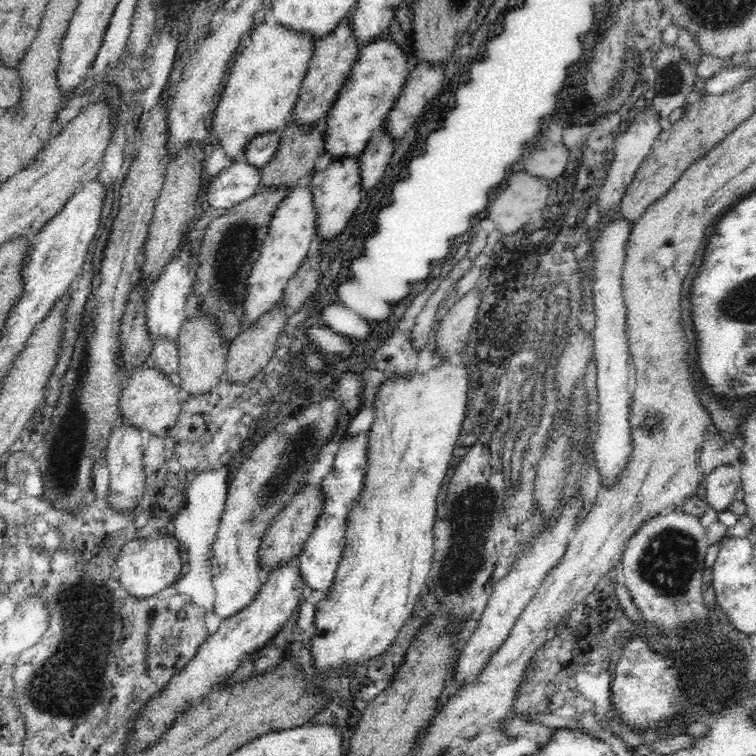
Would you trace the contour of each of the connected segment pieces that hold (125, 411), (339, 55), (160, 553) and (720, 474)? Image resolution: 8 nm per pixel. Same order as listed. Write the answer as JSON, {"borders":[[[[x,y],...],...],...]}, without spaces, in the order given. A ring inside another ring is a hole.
{"borders":[[[[149,360],[134,367],[130,373],[128,385],[123,389],[119,400],[120,419],[126,418],[127,422],[132,422],[140,430],[148,430],[153,435],[168,434],[181,411],[179,375],[176,372],[164,373]]],[[[355,7],[340,20],[335,30],[320,38],[313,50],[312,58],[309,60],[309,68],[306,78],[303,80],[299,92],[299,100],[296,101],[291,120],[313,125],[326,119],[329,111],[334,105],[337,94],[349,77],[352,68],[355,66],[360,50],[363,49],[361,40],[355,36],[355,30],[352,28],[352,14]]],[[[162,536],[158,540],[137,539],[128,542],[122,548],[119,558],[115,562],[116,577],[121,583],[122,589],[130,597],[134,596],[140,600],[157,596],[159,592],[173,586],[179,580],[178,574],[182,570],[184,551],[173,536]]],[[[732,464],[716,466],[701,480],[701,484],[706,487],[706,499],[711,511],[728,511],[735,498],[734,494],[741,488],[739,468]]]]}

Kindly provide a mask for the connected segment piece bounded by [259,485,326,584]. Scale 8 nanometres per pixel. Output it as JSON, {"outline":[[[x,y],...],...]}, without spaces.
{"outline":[[[304,486],[302,492],[290,498],[290,502],[282,507],[280,514],[273,519],[272,525],[268,528],[260,546],[259,565],[262,566],[260,579],[266,582],[268,572],[272,567],[284,563],[286,559],[298,557],[303,550],[309,535],[314,531],[316,522],[323,513],[323,506],[326,504],[326,495],[322,486]]]}

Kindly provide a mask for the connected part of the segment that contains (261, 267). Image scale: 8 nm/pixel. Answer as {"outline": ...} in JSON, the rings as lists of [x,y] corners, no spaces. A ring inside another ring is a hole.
{"outline":[[[303,181],[291,187],[291,193],[278,209],[274,212],[267,235],[264,237],[259,257],[253,262],[245,282],[246,296],[243,298],[241,308],[241,330],[246,330],[255,324],[259,318],[269,310],[272,310],[286,288],[287,282],[296,274],[300,265],[306,260],[306,253],[310,248],[312,236],[314,236],[317,219],[316,207],[313,203],[313,195],[307,181]]]}

